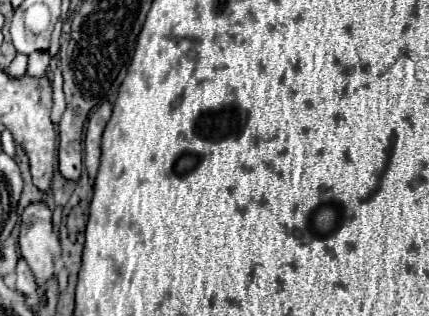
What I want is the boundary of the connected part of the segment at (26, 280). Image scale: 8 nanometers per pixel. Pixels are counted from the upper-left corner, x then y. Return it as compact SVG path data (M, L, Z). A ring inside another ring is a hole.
M19 258L19 264L17 264L17 290L19 290L23 296L31 296L31 294L37 292L33 272L29 270L29 266L25 264L23 258Z

